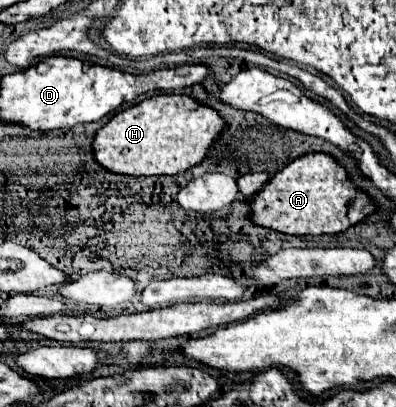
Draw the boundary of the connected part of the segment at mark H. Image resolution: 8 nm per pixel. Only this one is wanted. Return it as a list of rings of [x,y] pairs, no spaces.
[[[154,95],[142,103],[116,113],[106,127],[98,129],[94,137],[96,161],[114,173],[126,175],[176,175],[188,171],[206,159],[206,153],[220,139],[226,127],[226,119],[212,107],[198,103],[190,95]]]

